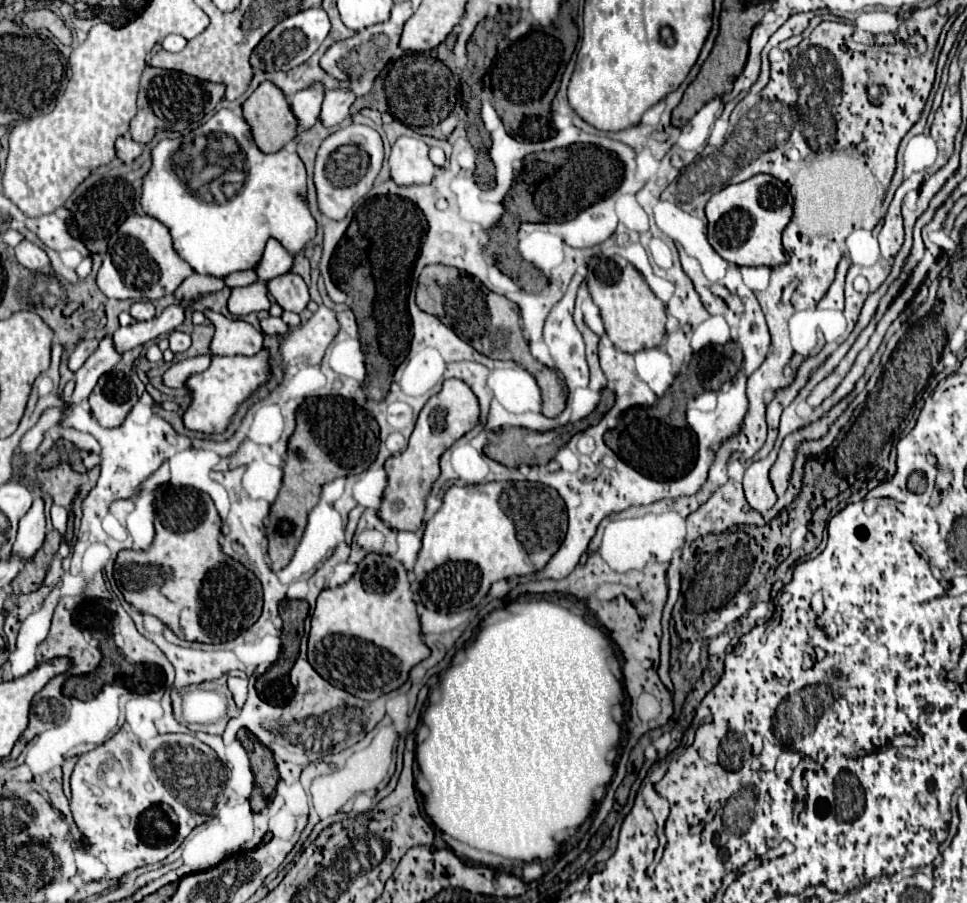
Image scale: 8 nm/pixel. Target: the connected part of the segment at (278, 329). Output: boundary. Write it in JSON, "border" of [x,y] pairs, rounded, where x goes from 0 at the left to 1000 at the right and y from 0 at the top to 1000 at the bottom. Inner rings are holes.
{"border":[[[278,350],[276,354],[270,354],[270,365],[276,372],[295,372],[299,368],[299,361],[284,350]]]}

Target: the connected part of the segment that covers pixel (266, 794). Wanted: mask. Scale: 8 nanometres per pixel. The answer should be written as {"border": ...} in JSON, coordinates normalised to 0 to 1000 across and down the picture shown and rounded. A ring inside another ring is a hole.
{"border":[[[249,806],[245,811],[247,822],[251,824],[251,828],[257,835],[260,842],[260,853],[264,857],[264,875],[260,879],[260,893],[262,899],[268,899],[270,895],[274,895],[284,877],[284,870],[289,866],[289,855],[286,855],[286,846],[282,842],[282,835],[278,833],[278,828],[274,828],[264,813],[260,813],[257,808]]]}

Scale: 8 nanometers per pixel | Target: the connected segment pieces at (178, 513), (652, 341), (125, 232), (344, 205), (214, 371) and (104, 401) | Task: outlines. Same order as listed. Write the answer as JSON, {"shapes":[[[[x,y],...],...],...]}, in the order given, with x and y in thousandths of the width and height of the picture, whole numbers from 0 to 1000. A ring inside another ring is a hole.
{"shapes":[[[[171,538],[160,554],[160,598],[154,609],[125,609],[119,620],[119,642],[129,664],[148,680],[162,682],[185,707],[229,713],[262,693],[272,676],[272,651],[262,633],[229,611],[229,571],[216,547],[202,540]]],[[[617,283],[609,292],[609,326],[622,341],[622,352],[632,379],[648,390],[657,392],[667,385],[677,385],[688,374],[688,348],[690,339],[675,326],[663,301],[644,283]]],[[[135,237],[113,268],[113,277],[107,283],[107,295],[100,303],[100,317],[111,330],[162,332],[171,326],[179,326],[198,301],[200,297],[195,297],[195,292],[191,292],[191,288],[183,283],[171,248],[166,248],[158,239]]],[[[361,137],[351,144],[346,144],[330,164],[328,177],[326,177],[326,206],[328,206],[328,219],[330,219],[330,233],[344,241],[355,244],[363,228],[377,217],[396,182],[396,157],[394,151],[373,137]]],[[[270,385],[264,394],[220,394],[218,405],[212,412],[198,414],[191,427],[198,434],[198,447],[189,456],[189,470],[193,476],[210,481],[231,481],[239,467],[239,461],[247,450],[280,419],[280,390]]],[[[115,410],[102,419],[92,439],[92,447],[94,458],[104,472],[123,472],[133,454],[142,447],[140,425],[127,410]]]]}

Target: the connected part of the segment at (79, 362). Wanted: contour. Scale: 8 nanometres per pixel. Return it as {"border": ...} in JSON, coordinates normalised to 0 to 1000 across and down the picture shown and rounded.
{"border":[[[84,377],[82,381],[80,381],[80,385],[73,390],[73,394],[71,394],[71,410],[73,412],[80,412],[86,403],[88,403],[88,399],[94,394],[94,390],[98,388],[98,383],[100,383],[100,379],[90,379],[90,377]]]}

